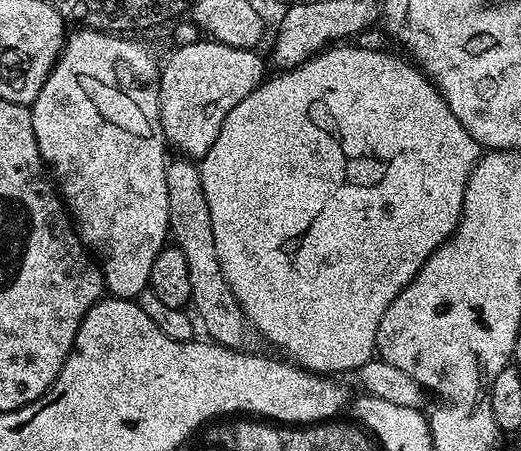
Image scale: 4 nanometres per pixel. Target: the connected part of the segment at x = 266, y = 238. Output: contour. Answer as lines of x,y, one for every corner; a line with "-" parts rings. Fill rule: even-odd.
338,44
333,48
327,48
315,54
310,61
294,67
293,70
279,73
279,78
274,78
271,82
269,80
263,81
247,98
240,100
240,104
236,104
236,108
232,108
232,112
228,112
228,116
220,128
220,136
216,136
216,144
212,144
212,148
208,148
208,152
200,160
204,196
208,200
208,212
212,216
212,236
216,236
216,252
220,260
220,268
224,272
226,282
230,285
231,292
241,304
243,313
246,314
247,323
255,331
258,329
272,345
279,346
287,354
285,355
287,359
293,360
298,366
315,374
342,376
345,370
351,369
350,371
353,371
375,357
376,332
380,328
380,320
384,316
388,304
392,304
392,300
396,300
398,293
412,281
418,269
430,259
432,252
453,236
462,215
466,181
480,157
478,142
472,140
472,136
464,128
464,124
460,124
460,120
456,120
456,116
452,116
452,108
448,108
448,104
442,99
434,83
421,70
411,65
409,61
406,61
407,63
401,62
400,59
393,58
392,55
386,53
382,50
368,50
357,44

